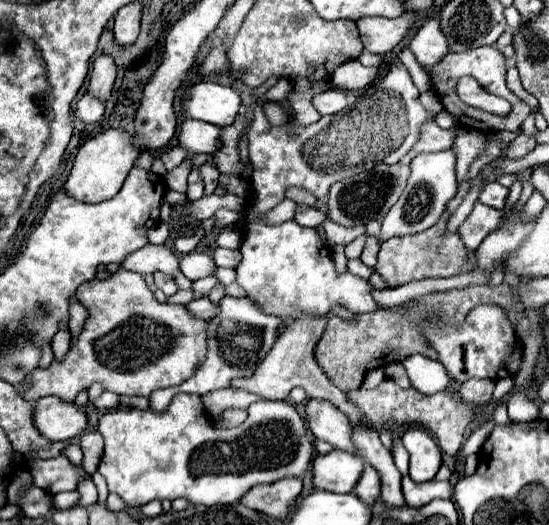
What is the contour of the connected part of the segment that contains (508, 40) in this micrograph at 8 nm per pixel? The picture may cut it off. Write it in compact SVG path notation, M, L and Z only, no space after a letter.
M506 30L506 32L498 38L496 48L498 48L506 58L512 58L512 56L514 56L514 48L512 48L512 32L510 32L510 30Z

